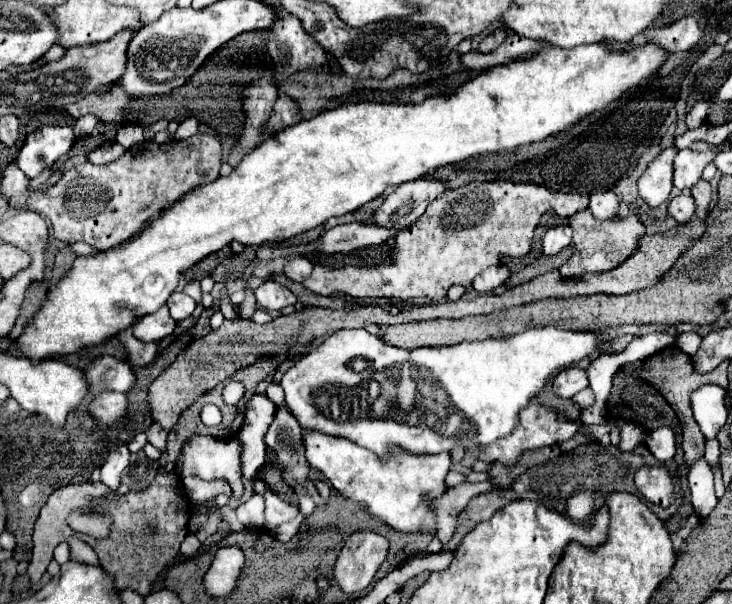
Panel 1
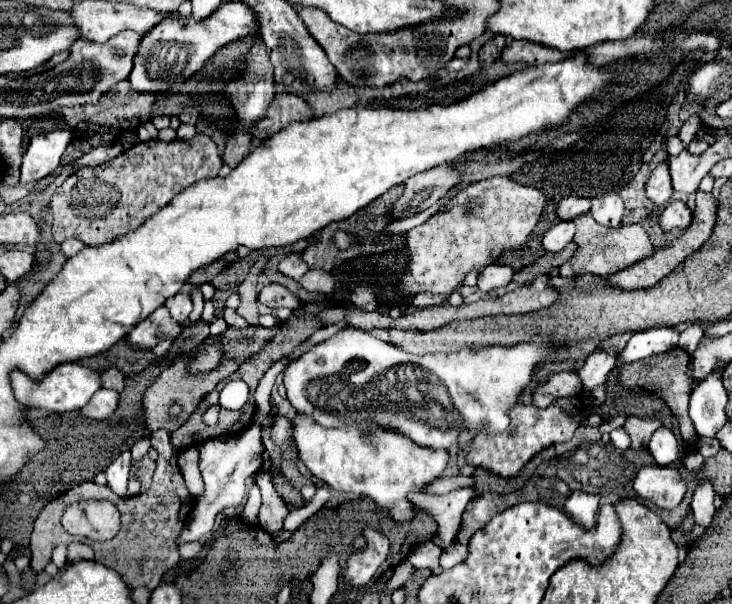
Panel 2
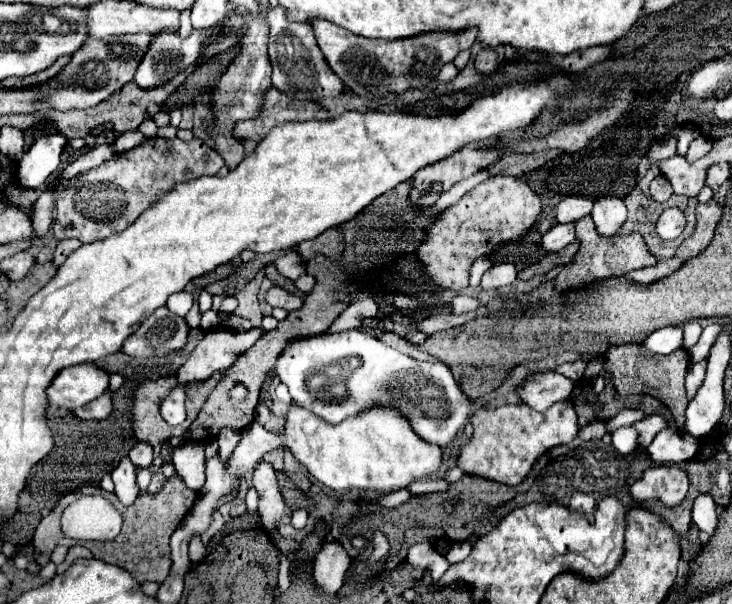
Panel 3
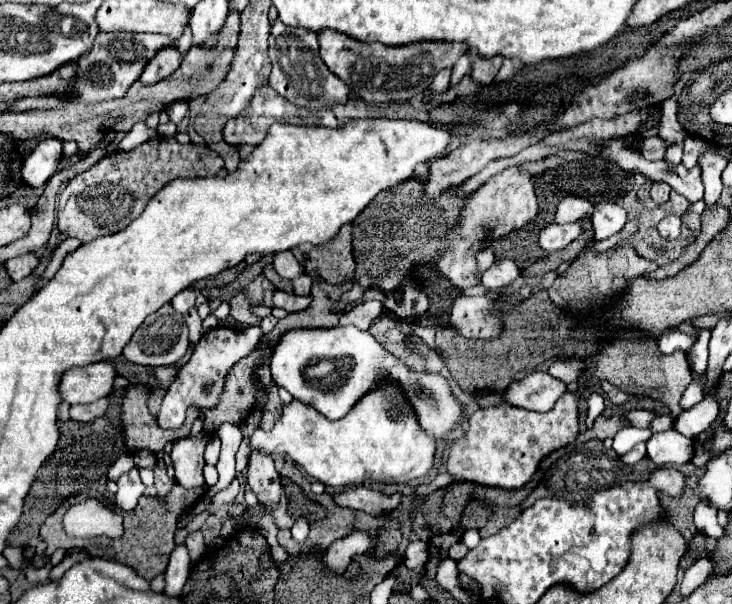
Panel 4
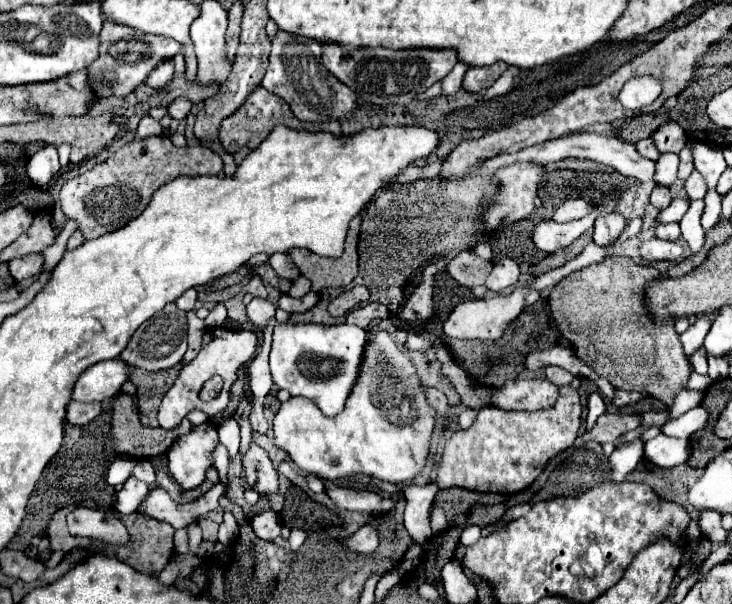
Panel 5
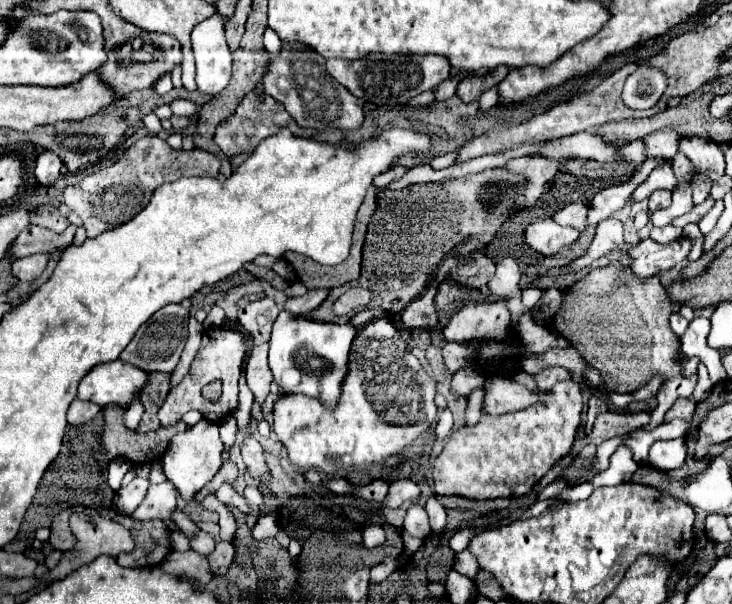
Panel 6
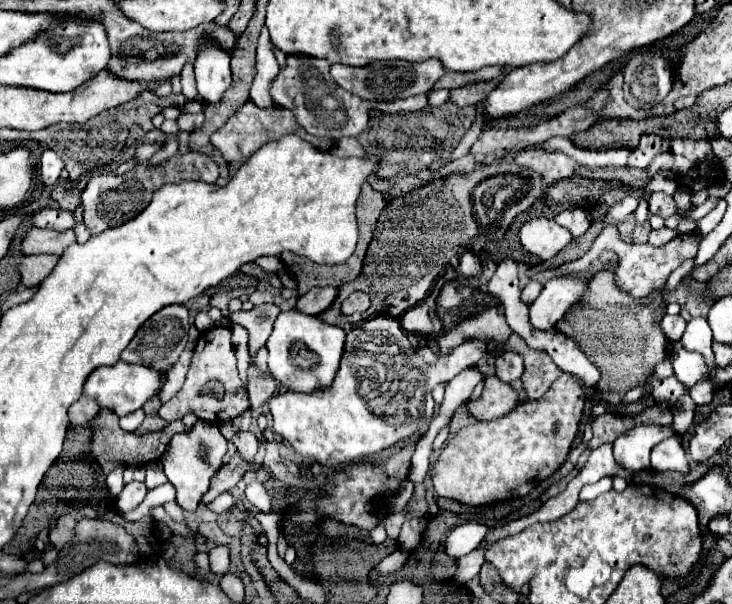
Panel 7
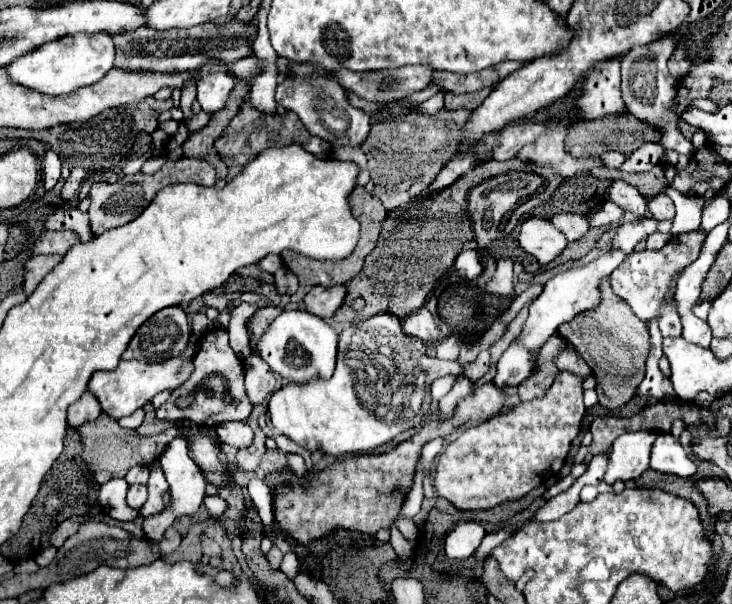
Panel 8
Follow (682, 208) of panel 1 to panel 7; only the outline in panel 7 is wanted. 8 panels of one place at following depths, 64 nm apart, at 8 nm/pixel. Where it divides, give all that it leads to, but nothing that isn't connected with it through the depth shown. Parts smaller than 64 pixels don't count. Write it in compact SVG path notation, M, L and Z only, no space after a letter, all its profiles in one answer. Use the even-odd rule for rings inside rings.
M660 228L660 230L652 230L650 232L650 238L648 238L648 242L652 244L652 246L664 246L664 244L668 244L670 240L674 240L678 236L678 230L672 230L672 228Z

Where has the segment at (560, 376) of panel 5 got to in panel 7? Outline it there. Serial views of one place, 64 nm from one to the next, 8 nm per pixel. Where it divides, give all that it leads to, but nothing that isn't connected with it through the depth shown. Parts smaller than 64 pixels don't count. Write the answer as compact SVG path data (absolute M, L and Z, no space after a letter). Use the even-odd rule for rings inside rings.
M512 333L504 348L506 351L518 352L524 358L526 370L522 374L522 382L526 386L528 400L542 398L548 392L548 388L552 386L552 382L562 374L560 368L556 368L556 364L546 352L532 350L516 333Z

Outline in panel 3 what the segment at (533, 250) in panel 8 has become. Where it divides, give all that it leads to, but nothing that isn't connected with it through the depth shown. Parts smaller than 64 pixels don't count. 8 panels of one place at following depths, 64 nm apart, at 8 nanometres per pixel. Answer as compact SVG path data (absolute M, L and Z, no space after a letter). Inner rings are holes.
M556 224L542 236L542 246L548 252L560 252L574 240L574 224Z

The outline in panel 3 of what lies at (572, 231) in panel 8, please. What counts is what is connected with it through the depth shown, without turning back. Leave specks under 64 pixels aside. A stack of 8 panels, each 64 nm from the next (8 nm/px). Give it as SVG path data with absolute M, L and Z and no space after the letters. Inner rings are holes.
M566 196L556 206L556 219L561 224L576 222L592 212L592 200L582 196Z

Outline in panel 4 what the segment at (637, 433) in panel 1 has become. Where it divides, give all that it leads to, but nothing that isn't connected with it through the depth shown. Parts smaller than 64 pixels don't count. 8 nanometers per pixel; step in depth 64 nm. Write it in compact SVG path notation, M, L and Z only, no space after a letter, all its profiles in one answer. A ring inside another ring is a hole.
M656 416L652 422L650 422L650 430L652 430L652 434L658 434L658 432L662 432L662 430L668 430L672 426L672 416Z

